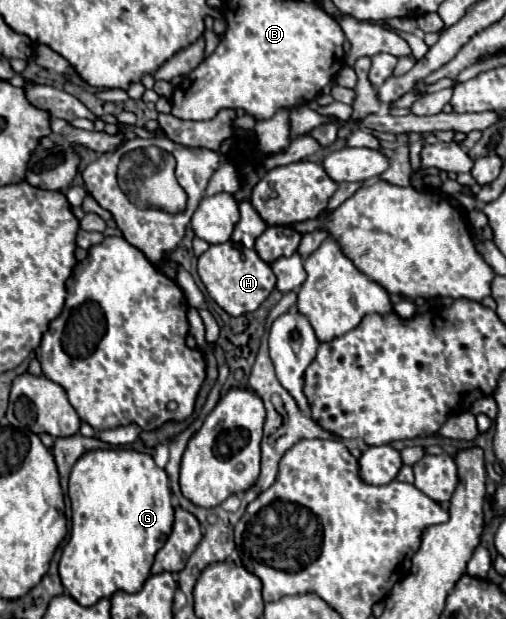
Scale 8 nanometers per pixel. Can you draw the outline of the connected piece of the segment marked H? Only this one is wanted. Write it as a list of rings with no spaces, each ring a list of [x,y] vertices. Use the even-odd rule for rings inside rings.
[[[235,242],[209,246],[209,250],[199,256],[197,270],[209,296],[231,316],[255,312],[261,306],[261,302],[269,296],[269,292],[275,288],[275,274],[271,266],[263,262],[255,250],[243,246],[239,248]]]

